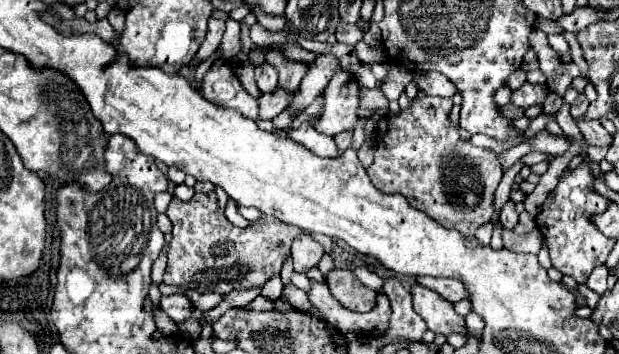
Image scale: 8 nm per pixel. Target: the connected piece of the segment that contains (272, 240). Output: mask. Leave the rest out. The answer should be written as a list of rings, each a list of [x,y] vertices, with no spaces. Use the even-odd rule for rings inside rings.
[[[214,191],[196,193],[188,203],[174,197],[166,215],[174,223],[174,237],[168,249],[164,283],[188,287],[198,293],[228,295],[234,289],[264,287],[268,279],[280,273],[290,255],[292,241],[304,233],[300,227],[288,227],[278,219],[264,219],[264,215],[246,229],[236,227],[224,217]]]

